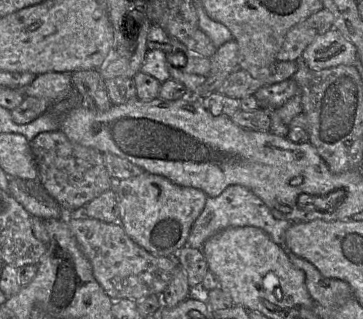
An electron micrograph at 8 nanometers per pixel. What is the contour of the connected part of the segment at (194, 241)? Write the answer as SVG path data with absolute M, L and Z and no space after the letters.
M229 185L218 196L207 197L202 212L191 226L185 245L201 249L207 239L224 229L253 226L262 229L276 244L284 246L285 232L292 223L294 222L276 219L267 205L248 188L242 185Z

